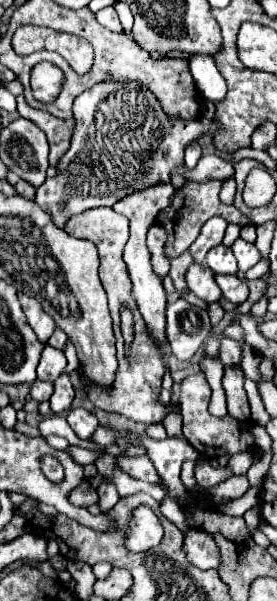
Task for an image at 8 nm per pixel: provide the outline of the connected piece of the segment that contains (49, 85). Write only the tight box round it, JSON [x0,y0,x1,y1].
[31,62,63,104]

